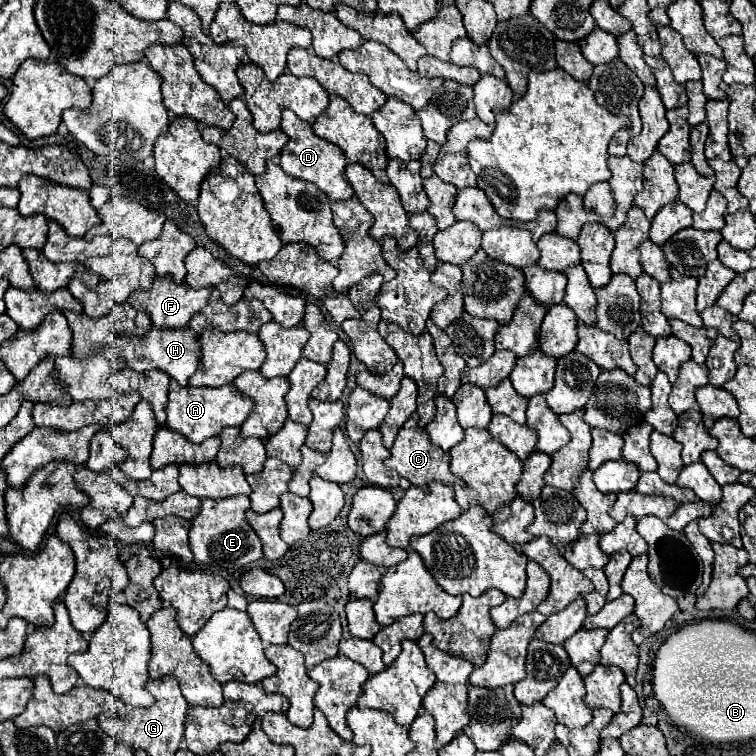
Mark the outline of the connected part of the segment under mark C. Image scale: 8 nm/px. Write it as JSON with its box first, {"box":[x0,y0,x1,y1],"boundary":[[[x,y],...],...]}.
{"box":[386,413,458,489],"boundary":[[[416,413],[400,429],[400,433],[398,433],[398,437],[390,449],[390,457],[386,459],[386,467],[394,469],[400,477],[408,479],[412,485],[418,485],[422,489],[428,487],[428,483],[432,483],[432,481],[440,481],[446,485],[454,485],[458,481],[458,477],[450,471],[450,455],[430,441],[426,429],[422,429],[418,425]]]}

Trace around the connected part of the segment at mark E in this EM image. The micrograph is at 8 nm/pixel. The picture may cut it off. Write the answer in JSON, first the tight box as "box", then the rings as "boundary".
{"box":[190,495,262,569],"boundary":[[[236,495],[226,499],[202,499],[198,517],[192,519],[190,527],[190,549],[196,563],[212,563],[224,569],[240,569],[248,563],[258,561],[262,553],[262,541],[246,521],[246,509],[250,507],[248,495]]]}

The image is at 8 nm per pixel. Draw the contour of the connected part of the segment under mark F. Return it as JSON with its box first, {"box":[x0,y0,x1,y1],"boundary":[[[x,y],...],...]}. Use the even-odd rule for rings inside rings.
{"box":[128,278,212,327],"boundary":[[[155,278],[150,289],[138,289],[128,297],[136,309],[150,313],[152,325],[156,327],[186,327],[194,313],[198,313],[212,293],[212,289],[192,289],[188,285],[176,285],[172,281]]]}

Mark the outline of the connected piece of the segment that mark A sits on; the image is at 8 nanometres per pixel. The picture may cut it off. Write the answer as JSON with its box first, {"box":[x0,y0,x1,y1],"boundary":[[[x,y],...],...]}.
{"box":[166,379,254,443],"boundary":[[[176,379],[170,381],[170,395],[168,395],[168,419],[166,425],[178,433],[182,433],[192,443],[202,443],[208,437],[220,435],[220,431],[228,425],[240,427],[254,409],[254,401],[242,395],[232,383],[228,387],[182,387]]]}

